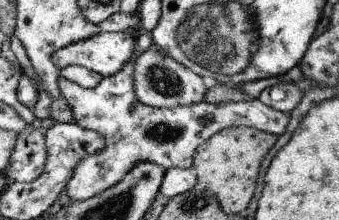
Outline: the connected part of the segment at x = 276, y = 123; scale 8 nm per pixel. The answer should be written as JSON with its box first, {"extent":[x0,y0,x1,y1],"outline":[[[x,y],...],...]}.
{"extent":[58,59,290,203],"outline":[[[129,59],[121,71],[116,72],[114,75],[103,77],[103,80],[93,88],[83,88],[82,85],[75,84],[65,77],[59,79],[58,85],[62,91],[62,97],[70,106],[75,122],[78,125],[82,125],[84,129],[91,129],[103,135],[106,140],[106,147],[104,149],[95,152],[91,156],[86,156],[74,168],[72,179],[67,183],[67,194],[71,203],[93,199],[100,192],[115,187],[120,181],[126,178],[135,165],[142,162],[155,163],[166,169],[175,167],[180,169],[192,168],[194,155],[197,153],[199,146],[226,128],[253,127],[260,131],[281,135],[285,132],[290,118],[289,114],[266,105],[260,99],[237,101],[236,103],[225,103],[217,106],[203,101],[194,105],[178,106],[170,109],[150,107],[143,104],[136,96],[133,59]]]}

